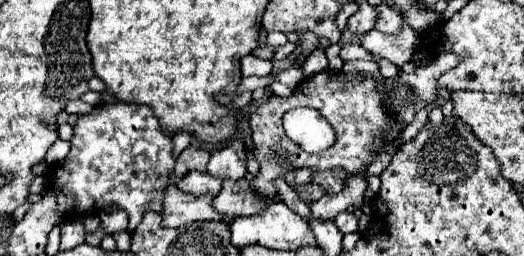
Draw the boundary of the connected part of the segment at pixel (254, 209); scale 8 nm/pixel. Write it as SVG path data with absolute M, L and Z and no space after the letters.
M245 178L241 180L223 180L223 188L219 192L219 196L213 200L213 206L225 216L223 222L231 224L235 218L239 216L253 216L253 214L261 214L271 202L259 198L249 182Z

